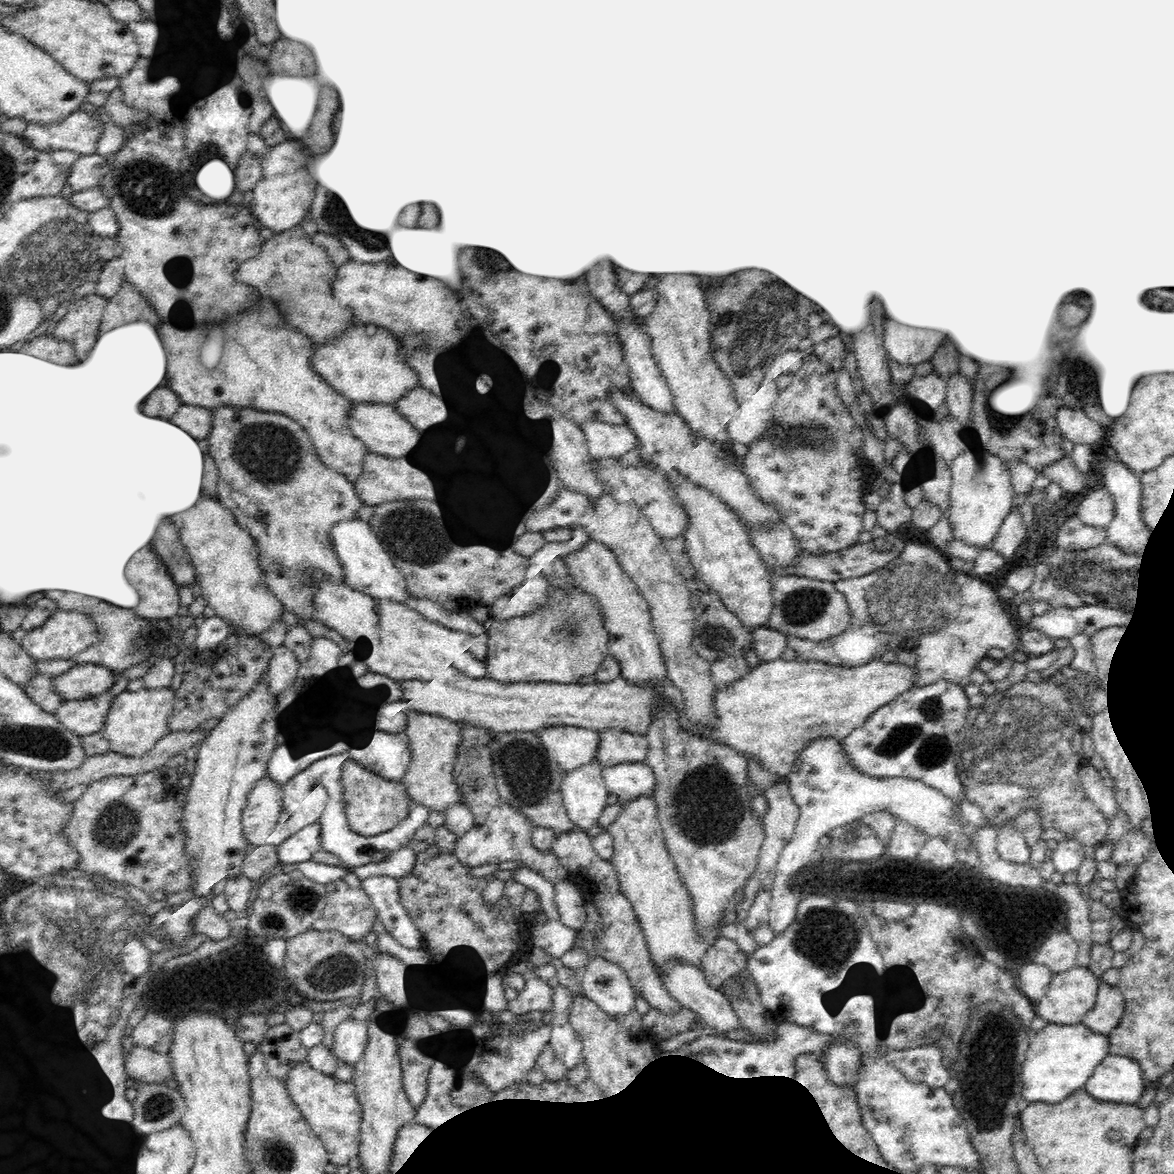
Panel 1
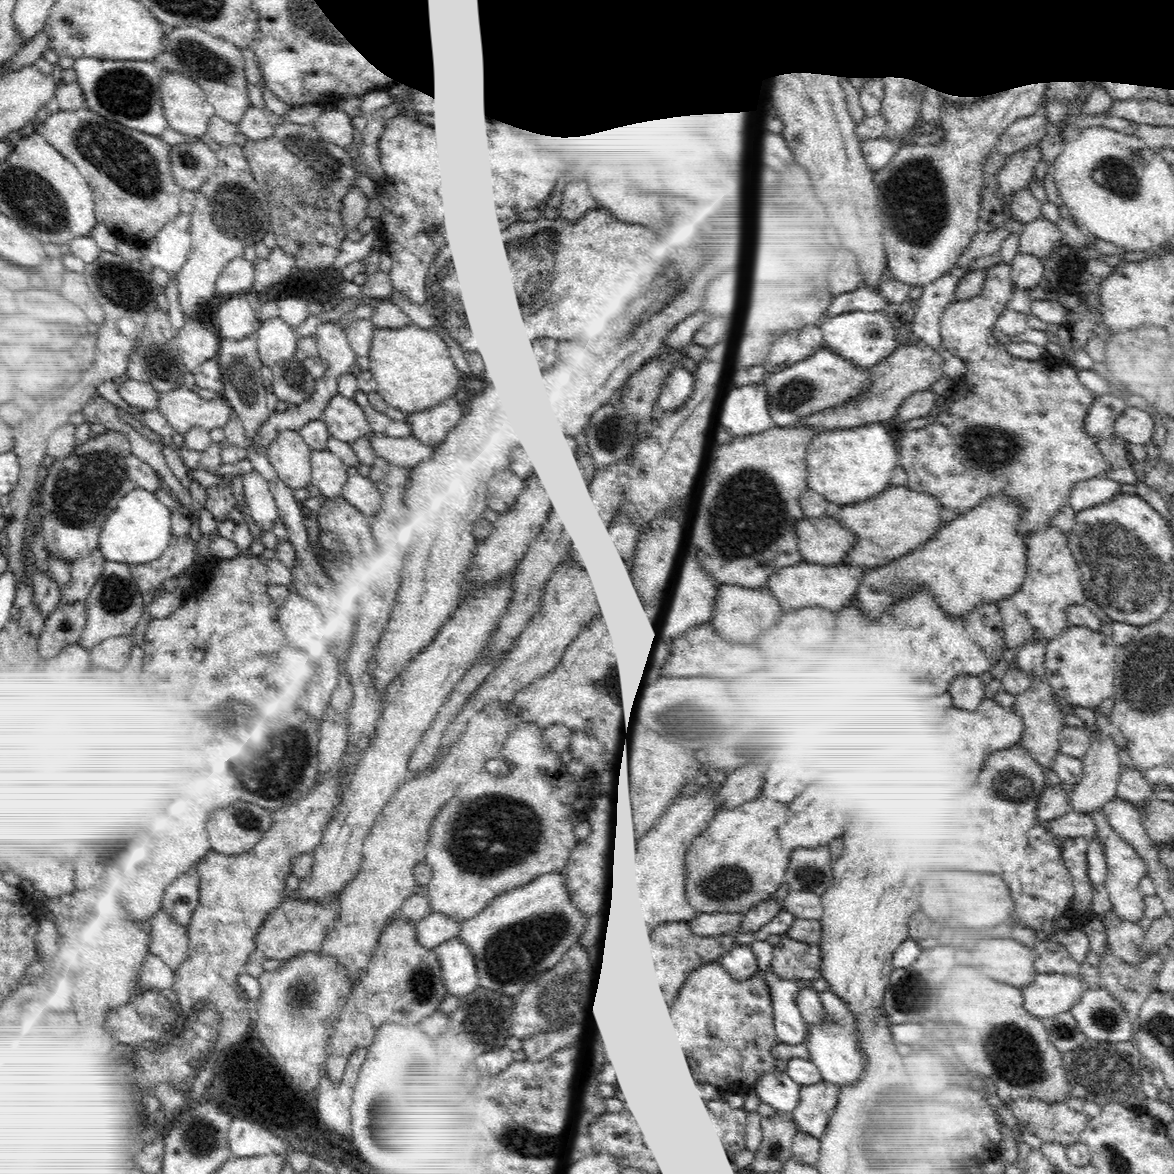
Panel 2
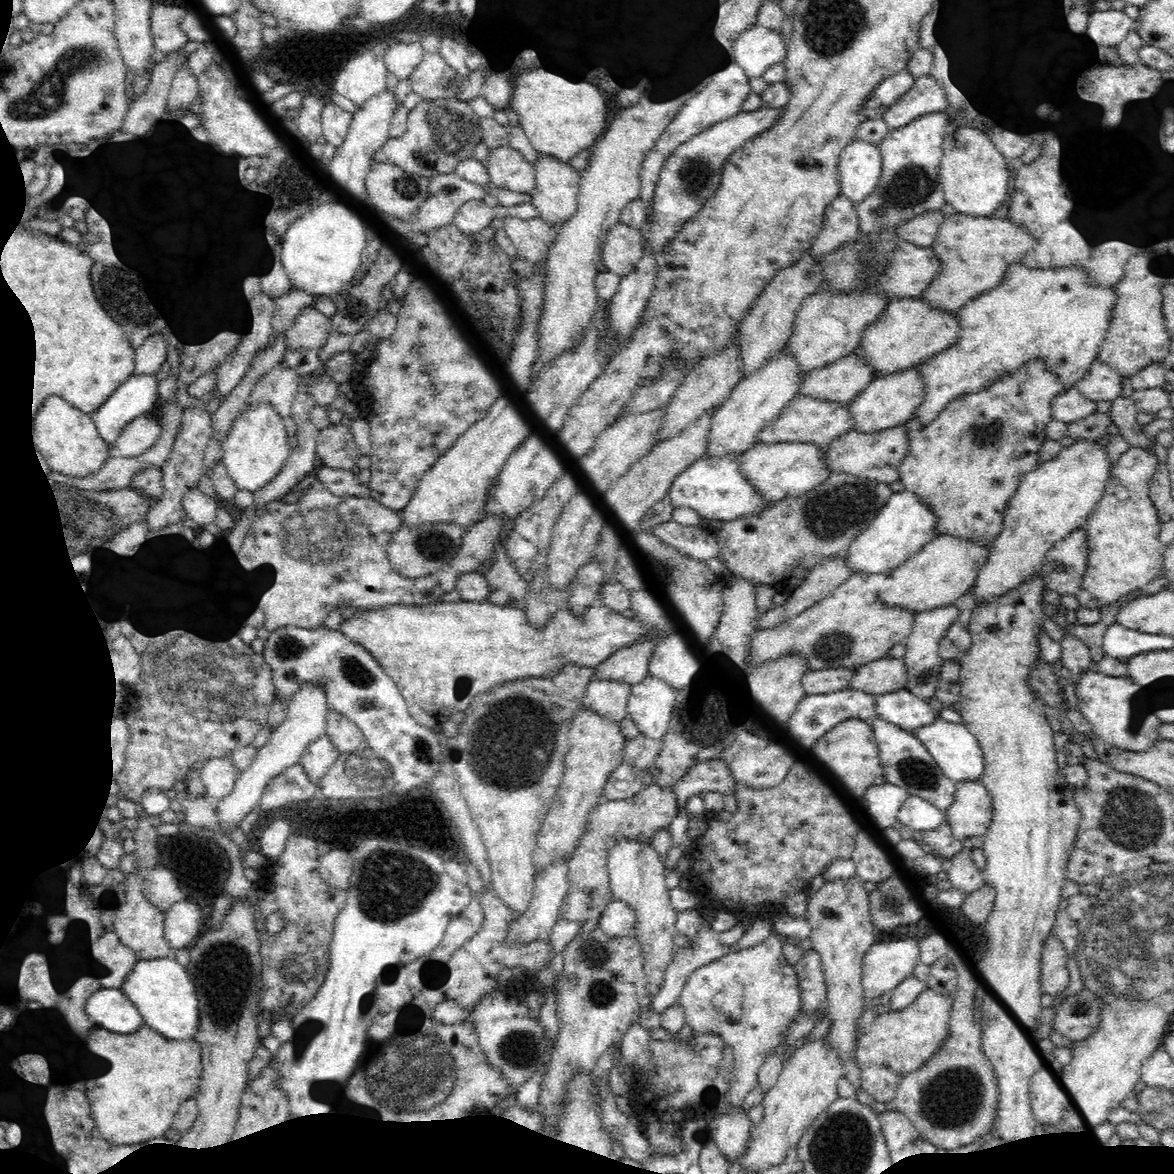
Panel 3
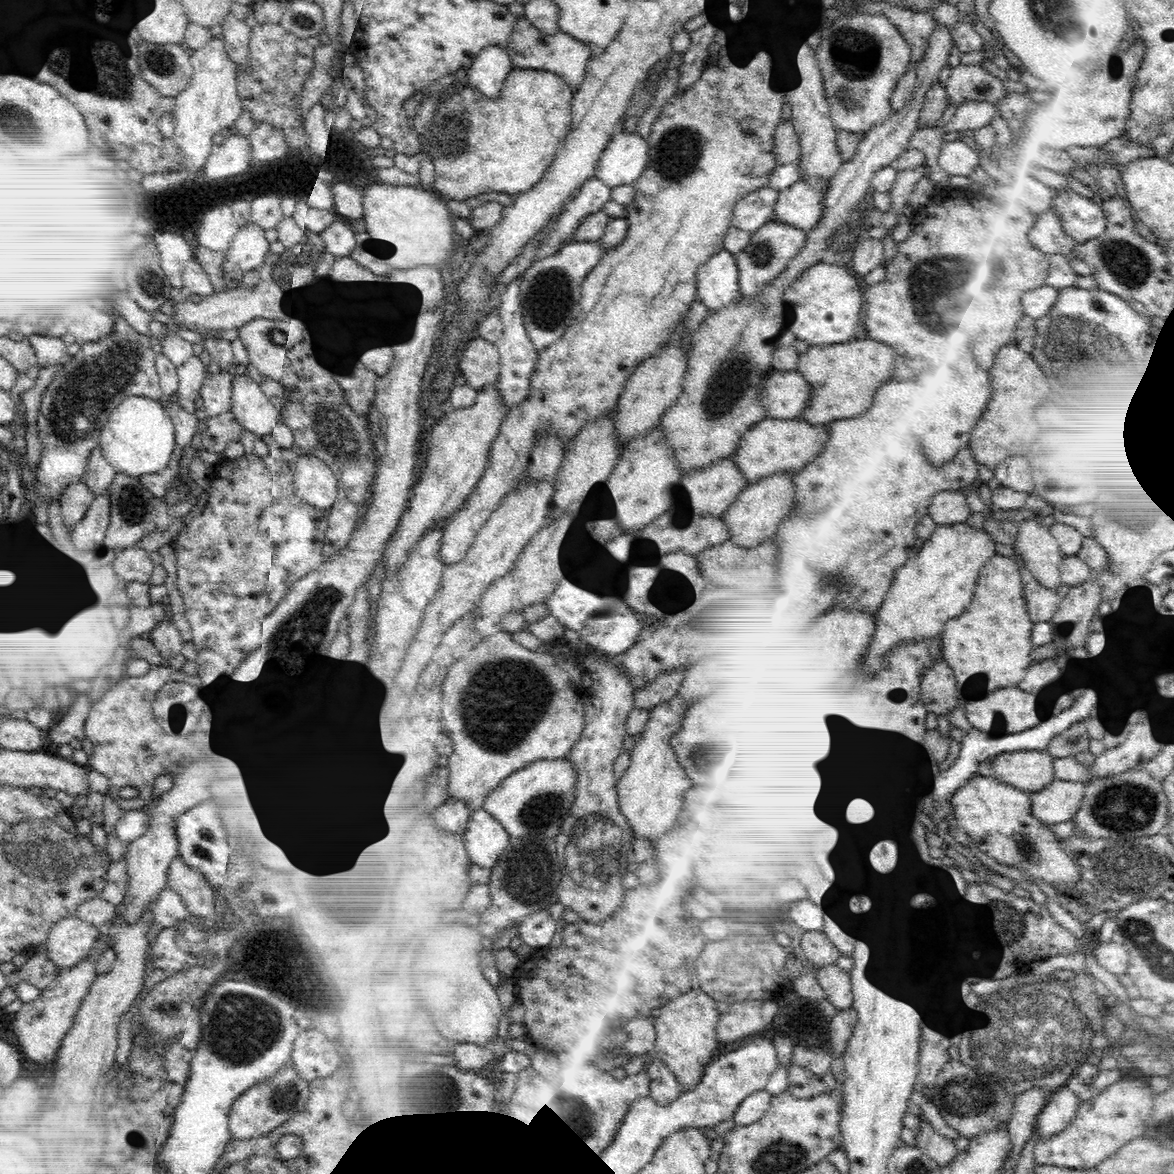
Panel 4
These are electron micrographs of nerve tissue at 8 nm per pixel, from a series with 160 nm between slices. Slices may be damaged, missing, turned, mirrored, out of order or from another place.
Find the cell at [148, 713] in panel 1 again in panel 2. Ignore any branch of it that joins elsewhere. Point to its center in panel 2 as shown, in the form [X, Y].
[993, 1037]

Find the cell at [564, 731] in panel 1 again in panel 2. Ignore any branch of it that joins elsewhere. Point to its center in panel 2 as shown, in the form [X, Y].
[525, 931]

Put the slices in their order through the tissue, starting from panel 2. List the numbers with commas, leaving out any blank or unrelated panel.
2, 4, 3, 1

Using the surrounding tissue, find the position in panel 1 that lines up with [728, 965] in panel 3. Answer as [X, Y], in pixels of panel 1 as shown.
[497, 1029]

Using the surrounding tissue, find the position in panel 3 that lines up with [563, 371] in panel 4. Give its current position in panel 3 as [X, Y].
[708, 249]

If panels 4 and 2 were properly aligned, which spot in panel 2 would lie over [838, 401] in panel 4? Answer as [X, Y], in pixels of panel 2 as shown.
[859, 553]

